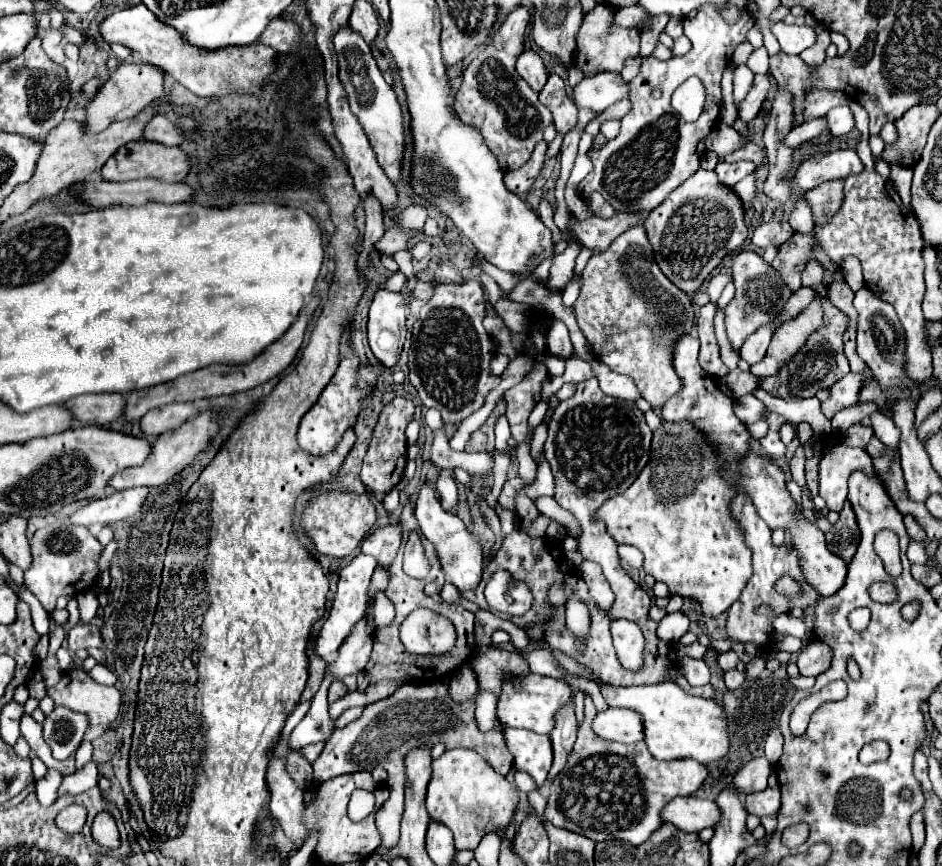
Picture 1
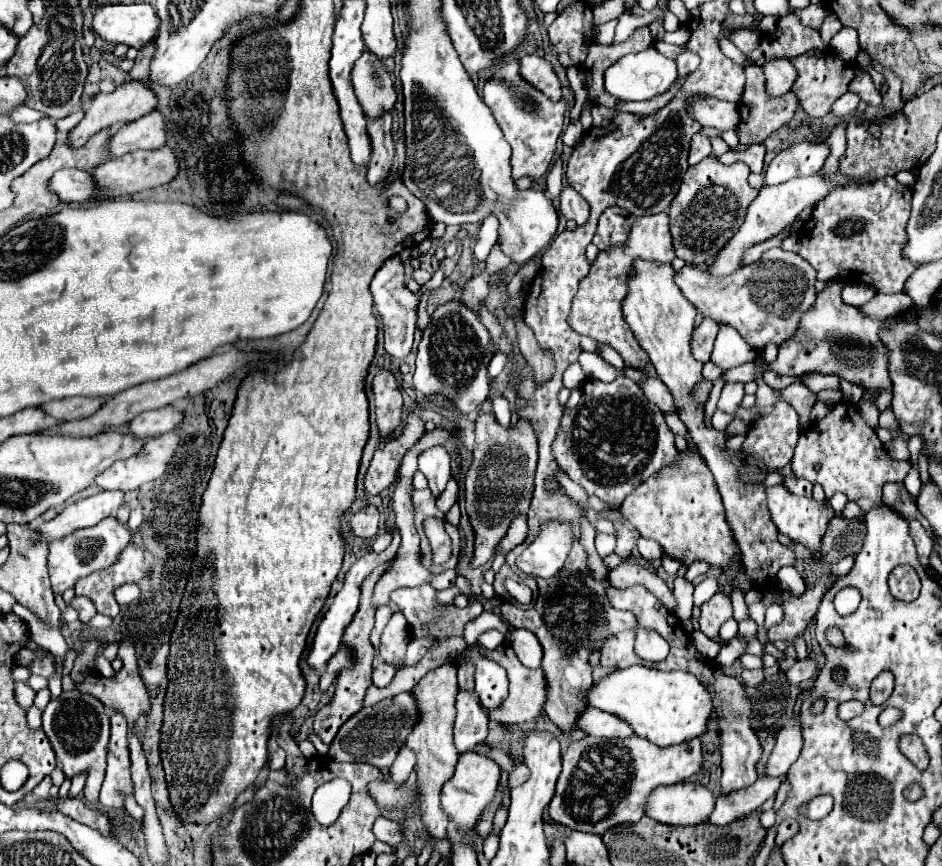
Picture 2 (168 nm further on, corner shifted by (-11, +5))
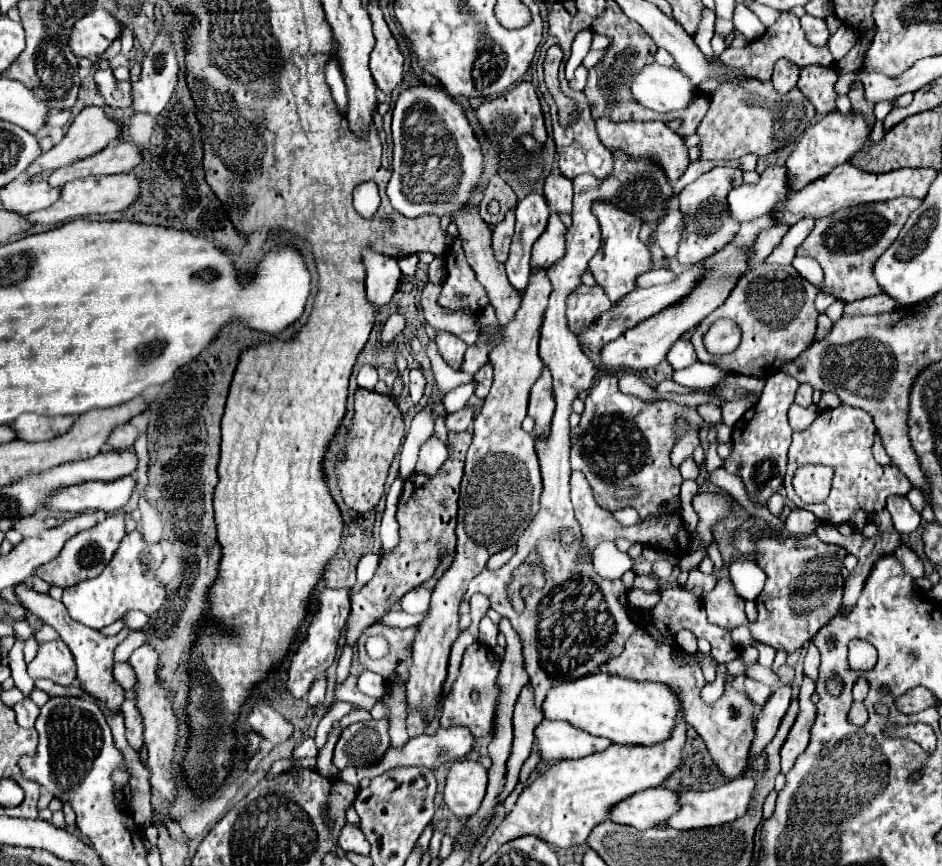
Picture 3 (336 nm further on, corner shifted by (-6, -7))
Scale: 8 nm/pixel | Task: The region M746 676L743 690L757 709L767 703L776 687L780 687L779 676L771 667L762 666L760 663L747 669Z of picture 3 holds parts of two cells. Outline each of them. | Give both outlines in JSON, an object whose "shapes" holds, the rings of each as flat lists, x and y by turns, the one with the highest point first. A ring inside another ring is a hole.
{"shapes":[[[760,663,747,669,746,676,765,683,773,690,776,689,776,687,780,687,779,676,773,672,771,667,762,666]],[[747,677,744,682,743,690,749,696,749,699,752,700,757,709,763,707,767,703,767,699,773,694,773,689,761,681,753,680,752,677]]]}

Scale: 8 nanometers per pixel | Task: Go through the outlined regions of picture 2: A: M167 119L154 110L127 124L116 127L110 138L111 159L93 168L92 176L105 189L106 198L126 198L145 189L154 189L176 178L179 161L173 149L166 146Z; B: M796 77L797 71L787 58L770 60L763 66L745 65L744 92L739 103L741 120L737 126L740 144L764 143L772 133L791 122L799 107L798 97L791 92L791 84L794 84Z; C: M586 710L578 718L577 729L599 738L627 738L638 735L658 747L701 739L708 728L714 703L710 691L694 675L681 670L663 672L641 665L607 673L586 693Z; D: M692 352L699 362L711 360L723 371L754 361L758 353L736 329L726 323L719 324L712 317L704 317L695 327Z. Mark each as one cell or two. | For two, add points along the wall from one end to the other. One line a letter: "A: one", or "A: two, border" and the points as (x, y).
A: two, border (165, 145), (155, 149), (136, 149), (111, 158)
B: two, border (763, 66), (764, 89), (767, 95), (782, 95), (790, 91)
C: two, border (587, 707), (598, 707), (621, 717), (635, 734)
D: two, border (720, 324), (712, 346), (711, 359)

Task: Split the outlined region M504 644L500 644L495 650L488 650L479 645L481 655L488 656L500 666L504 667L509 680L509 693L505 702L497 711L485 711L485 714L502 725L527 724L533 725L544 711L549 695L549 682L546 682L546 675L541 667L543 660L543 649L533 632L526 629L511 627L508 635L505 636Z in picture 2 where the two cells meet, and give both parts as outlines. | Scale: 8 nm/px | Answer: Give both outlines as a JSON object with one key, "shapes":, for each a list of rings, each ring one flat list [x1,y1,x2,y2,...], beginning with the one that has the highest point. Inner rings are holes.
{"shapes":[[[511,627,506,637,506,644,514,650,518,660,527,668,541,668,543,649,533,632]],[[506,642,500,644,495,650,488,650,482,645,479,645,481,655,488,656,491,660,494,660,500,666,504,667,507,672,507,678,509,680,509,693,505,698,505,702,497,709,497,711,485,711,485,714,494,720,496,723,502,725,512,724,527,724,533,725,544,711,545,704,547,702,547,695,549,695,549,682,546,682,546,675,543,668,527,668,524,666,516,653]]]}

